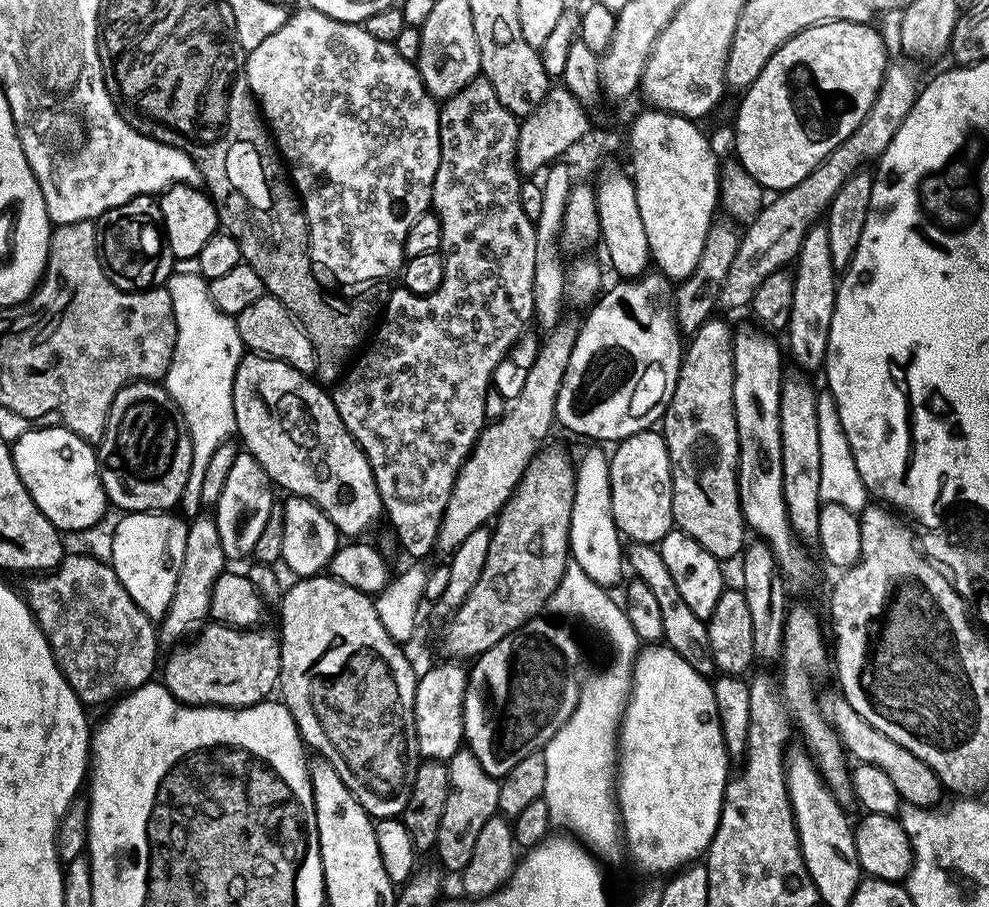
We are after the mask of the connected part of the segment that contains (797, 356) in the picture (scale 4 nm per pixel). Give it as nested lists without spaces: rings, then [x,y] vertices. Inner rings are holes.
[[[817,222],[810,231],[802,238],[800,249],[794,261],[794,271],[792,272],[792,281],[794,282],[794,302],[790,302],[790,318],[788,319],[788,326],[786,329],[786,337],[788,336],[788,348],[786,344],[786,352],[792,355],[792,360],[797,369],[803,370],[805,373],[813,374],[819,373],[824,367],[824,359],[828,353],[828,343],[830,342],[830,322],[834,318],[834,302],[836,301],[836,285],[838,283],[838,270],[832,262],[830,262],[830,234],[828,233],[827,223]]]

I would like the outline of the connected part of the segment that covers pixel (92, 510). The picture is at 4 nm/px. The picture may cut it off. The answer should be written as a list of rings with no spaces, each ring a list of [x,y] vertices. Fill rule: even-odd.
[[[32,426],[26,434],[22,434],[22,438],[14,441],[11,449],[18,478],[22,478],[30,498],[34,498],[34,506],[38,506],[38,510],[42,510],[42,514],[46,514],[46,518],[50,518],[50,522],[61,533],[84,532],[103,518],[106,497],[100,484],[98,452],[87,440],[63,426]]]

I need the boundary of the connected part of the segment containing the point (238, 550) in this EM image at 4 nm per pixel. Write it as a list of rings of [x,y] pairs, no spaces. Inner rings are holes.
[[[240,450],[226,475],[221,496],[214,505],[218,538],[222,538],[222,550],[229,561],[240,560],[243,556],[251,557],[254,545],[266,526],[266,518],[270,518],[270,510],[274,506],[272,492],[274,485],[266,470],[262,470],[262,466],[247,450]]]

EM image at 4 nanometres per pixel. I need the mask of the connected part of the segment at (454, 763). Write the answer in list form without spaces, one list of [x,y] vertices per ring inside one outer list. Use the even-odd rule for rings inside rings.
[[[461,746],[446,763],[450,774],[450,786],[446,794],[446,810],[442,810],[442,822],[438,825],[434,856],[440,859],[439,867],[445,873],[448,871],[459,874],[470,863],[482,826],[486,826],[486,822],[497,815],[500,780],[486,774],[486,770],[482,770],[482,766],[479,765],[478,758],[474,758],[474,754],[466,746]]]

